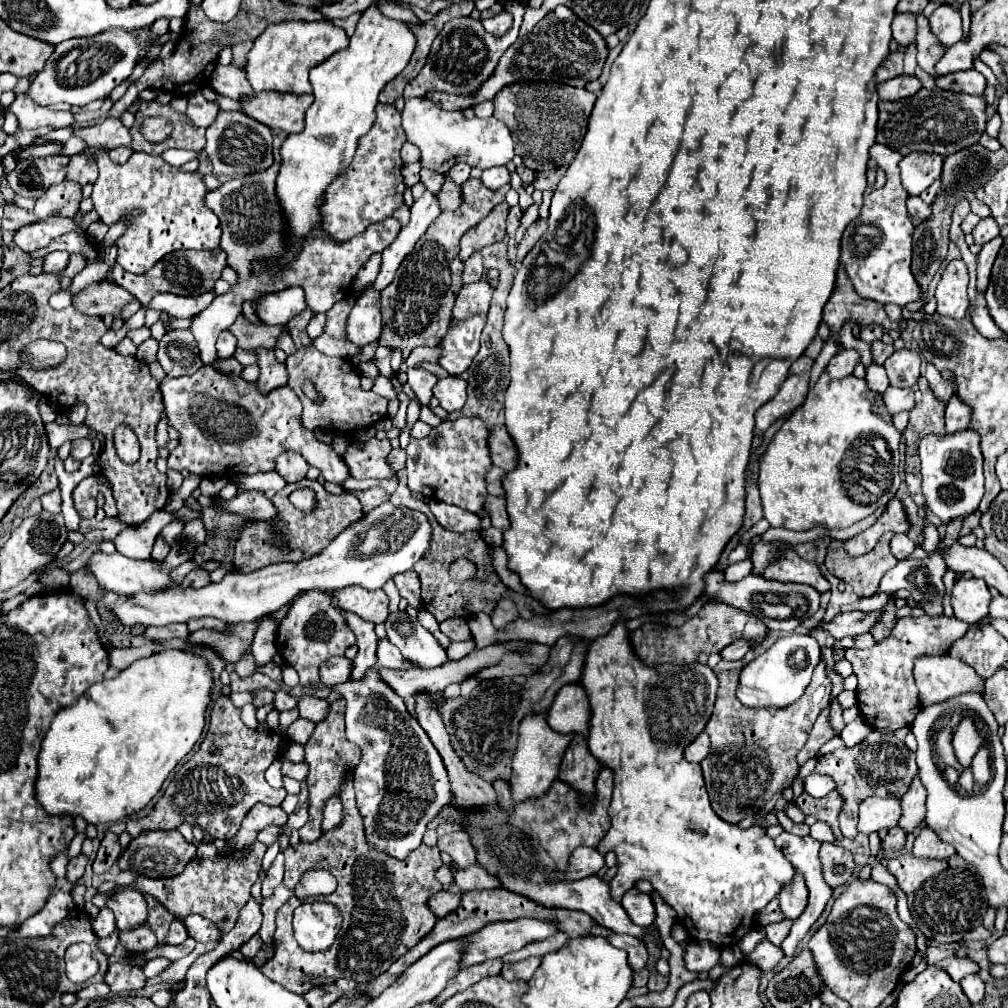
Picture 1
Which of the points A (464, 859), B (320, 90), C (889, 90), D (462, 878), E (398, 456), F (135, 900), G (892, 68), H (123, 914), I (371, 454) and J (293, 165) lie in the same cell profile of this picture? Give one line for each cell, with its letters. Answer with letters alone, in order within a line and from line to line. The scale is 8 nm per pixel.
A
B J
C
D
E
F H
G
I

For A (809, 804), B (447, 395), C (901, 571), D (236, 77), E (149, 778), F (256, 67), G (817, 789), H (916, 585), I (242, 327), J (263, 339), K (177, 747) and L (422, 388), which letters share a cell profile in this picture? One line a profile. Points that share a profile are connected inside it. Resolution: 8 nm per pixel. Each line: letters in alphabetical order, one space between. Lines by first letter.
A
B
C H
D
E K
F
G
I J
L

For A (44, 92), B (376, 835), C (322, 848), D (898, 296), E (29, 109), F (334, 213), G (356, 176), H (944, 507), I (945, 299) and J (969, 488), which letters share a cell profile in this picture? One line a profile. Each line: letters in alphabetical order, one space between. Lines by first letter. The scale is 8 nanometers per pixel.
A
B
C
D
E
F G
H J
I

